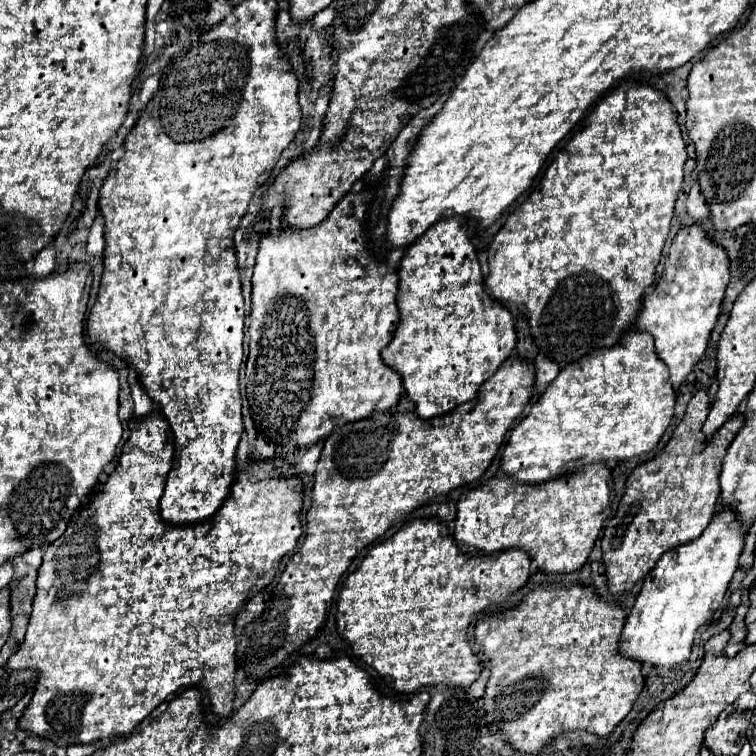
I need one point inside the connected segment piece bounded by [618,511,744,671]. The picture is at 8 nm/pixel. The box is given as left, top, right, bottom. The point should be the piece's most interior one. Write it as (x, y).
(682, 592)

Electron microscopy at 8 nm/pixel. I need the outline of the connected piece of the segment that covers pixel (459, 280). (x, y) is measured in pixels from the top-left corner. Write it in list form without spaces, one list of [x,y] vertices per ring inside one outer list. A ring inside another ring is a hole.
[[[464,217],[434,223],[412,247],[404,251],[398,267],[398,311],[400,321],[390,345],[382,349],[382,361],[400,373],[406,395],[416,405],[420,419],[430,419],[452,411],[456,405],[472,401],[476,389],[494,375],[516,347],[516,331],[512,313],[492,301],[484,289],[484,275],[476,257],[476,249],[468,239],[468,223]]]

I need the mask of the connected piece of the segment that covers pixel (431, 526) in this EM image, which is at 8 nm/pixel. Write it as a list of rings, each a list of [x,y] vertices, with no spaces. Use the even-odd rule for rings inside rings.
[[[414,519],[390,539],[374,545],[362,565],[346,577],[336,603],[336,631],[352,647],[352,653],[374,667],[396,693],[410,695],[420,687],[440,683],[446,687],[468,687],[480,675],[480,661],[466,637],[468,625],[492,601],[494,605],[506,603],[526,585],[528,577],[530,559],[521,549],[500,551],[500,555],[488,555],[484,559],[468,557],[458,551],[446,525],[440,525],[436,519]]]

